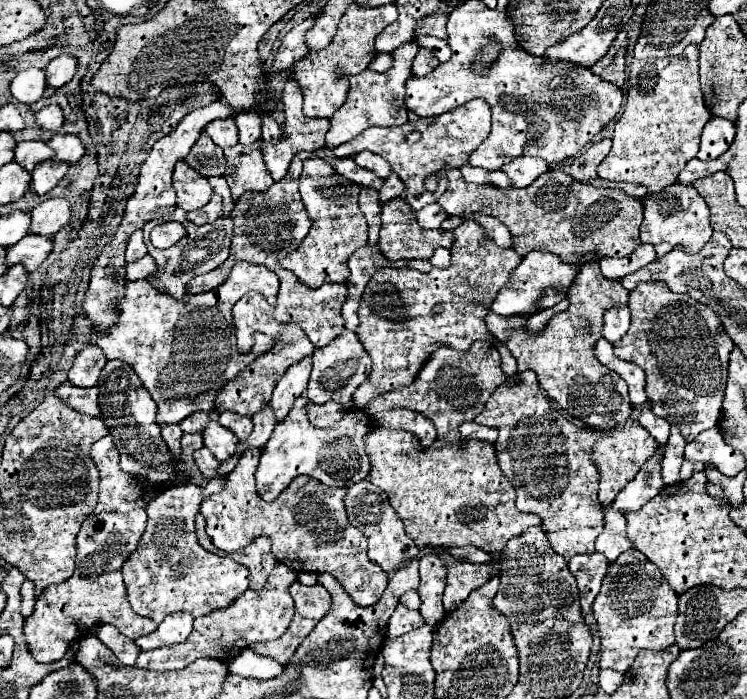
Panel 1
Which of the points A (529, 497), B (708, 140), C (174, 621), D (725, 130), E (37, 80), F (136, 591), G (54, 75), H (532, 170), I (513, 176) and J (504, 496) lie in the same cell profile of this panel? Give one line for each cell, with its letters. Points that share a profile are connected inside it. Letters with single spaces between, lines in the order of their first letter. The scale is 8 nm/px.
A
B D
C
E
F
G
H I
J

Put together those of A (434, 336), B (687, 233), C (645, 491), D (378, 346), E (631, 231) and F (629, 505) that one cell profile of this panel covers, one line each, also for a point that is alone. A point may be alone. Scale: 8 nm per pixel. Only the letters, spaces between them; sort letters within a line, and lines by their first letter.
A D
B
C F
E

